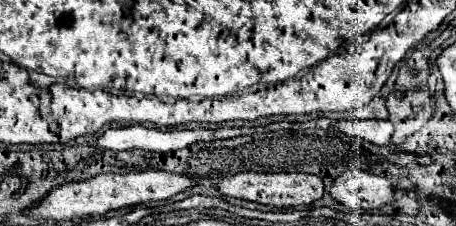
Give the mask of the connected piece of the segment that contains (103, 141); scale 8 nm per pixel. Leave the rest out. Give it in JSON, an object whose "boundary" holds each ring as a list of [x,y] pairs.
{"boundary":[[[118,127],[106,129],[94,143],[98,149],[146,149],[146,151],[176,151],[188,147],[196,141],[210,141],[214,139],[214,131],[210,129],[154,129],[154,127]]]}

